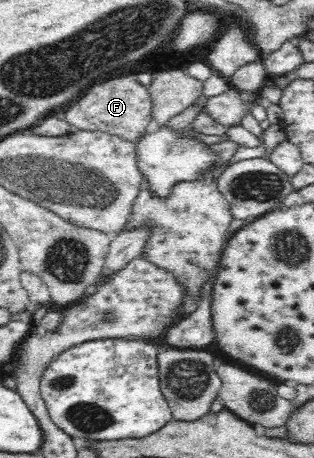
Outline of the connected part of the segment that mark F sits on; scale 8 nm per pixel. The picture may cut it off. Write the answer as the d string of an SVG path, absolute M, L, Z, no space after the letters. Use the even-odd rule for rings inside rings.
M116 76L95 83L81 94L78 100L68 104L63 110L63 118L77 130L103 132L112 136L137 142L149 125L152 112L152 101L147 87L132 76Z

